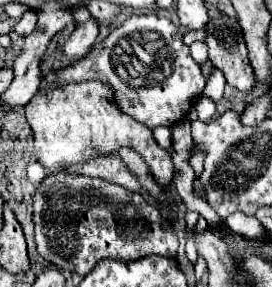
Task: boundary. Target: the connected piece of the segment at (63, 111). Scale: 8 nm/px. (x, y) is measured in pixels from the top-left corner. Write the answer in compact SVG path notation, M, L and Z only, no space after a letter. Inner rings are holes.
M102 82L56 84L52 90L38 90L24 110L34 132L36 158L48 174L66 172L66 166L84 162L92 156L118 154L120 148L132 148L146 160L160 184L168 186L172 182L174 164L170 154L156 144L148 126L128 118L128 114L116 106L112 100L112 88Z

